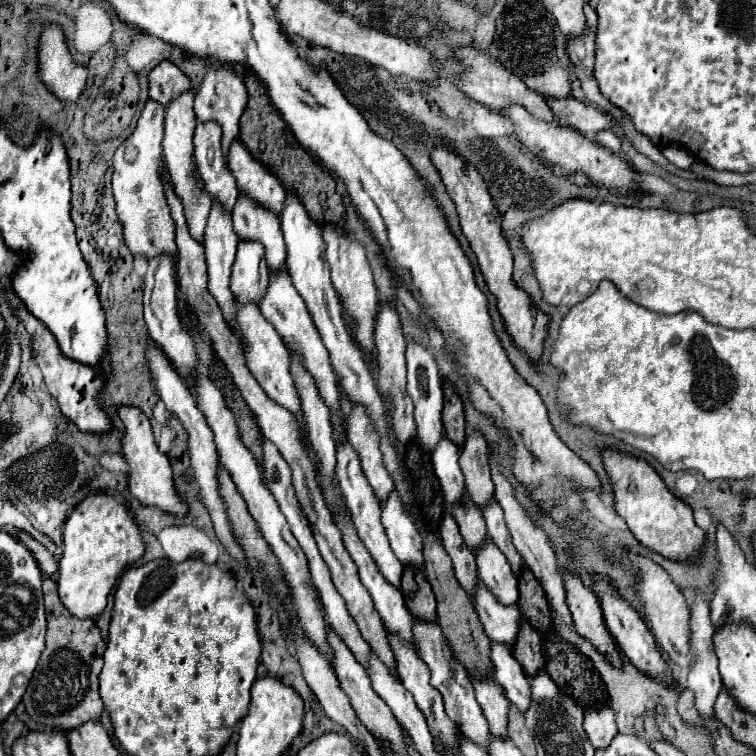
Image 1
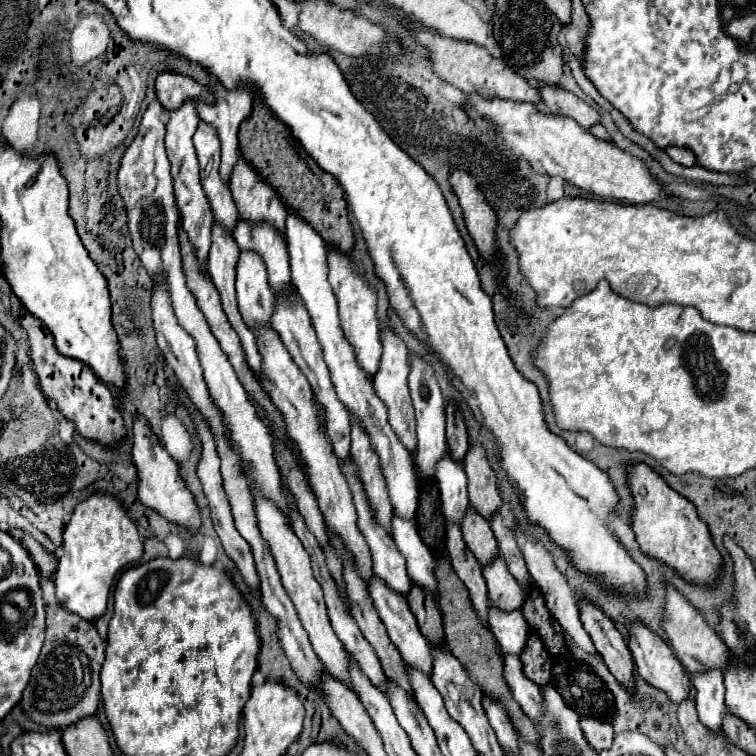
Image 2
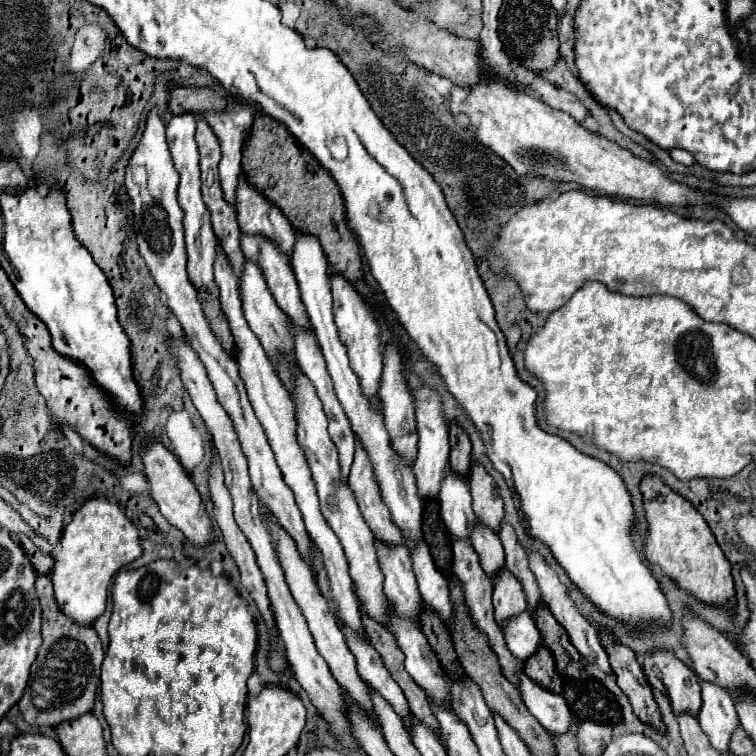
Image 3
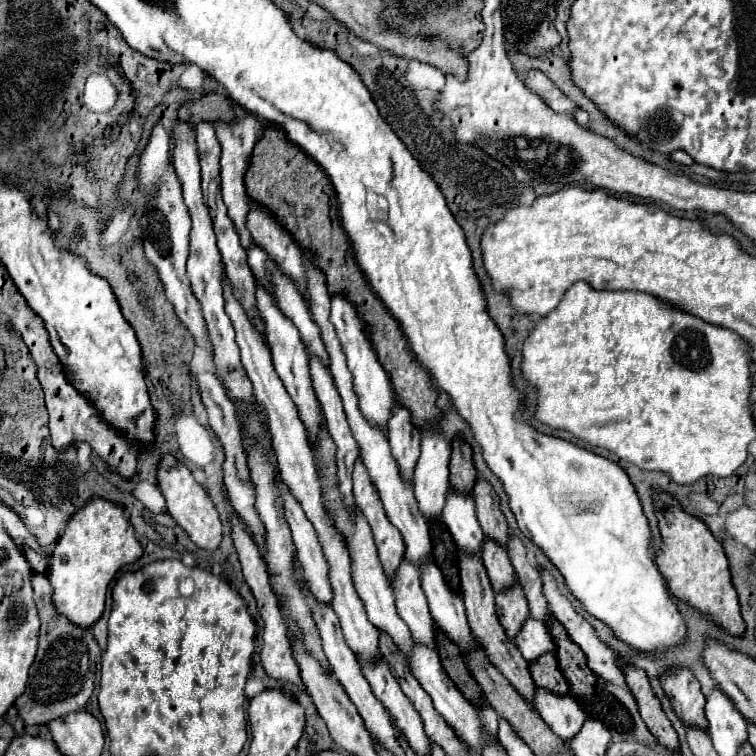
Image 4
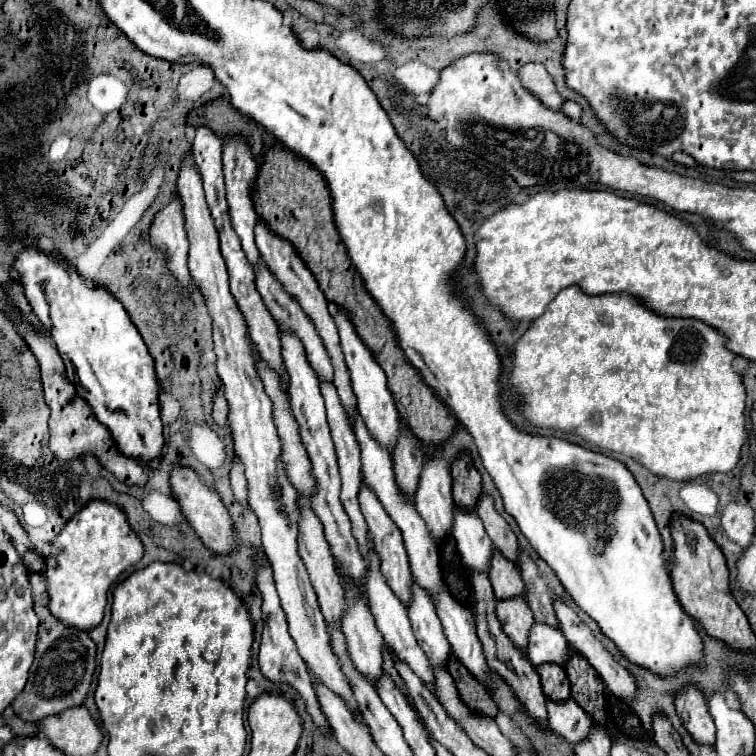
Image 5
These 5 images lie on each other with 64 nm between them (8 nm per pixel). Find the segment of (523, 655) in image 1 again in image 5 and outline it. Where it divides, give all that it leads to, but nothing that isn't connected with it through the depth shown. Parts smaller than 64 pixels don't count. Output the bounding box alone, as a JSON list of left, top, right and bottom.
[536,664,570,700]

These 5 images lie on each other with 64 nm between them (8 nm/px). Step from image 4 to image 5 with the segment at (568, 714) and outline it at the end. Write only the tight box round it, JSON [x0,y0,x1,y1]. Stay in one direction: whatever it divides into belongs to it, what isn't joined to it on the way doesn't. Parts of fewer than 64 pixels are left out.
[548,698,592,744]

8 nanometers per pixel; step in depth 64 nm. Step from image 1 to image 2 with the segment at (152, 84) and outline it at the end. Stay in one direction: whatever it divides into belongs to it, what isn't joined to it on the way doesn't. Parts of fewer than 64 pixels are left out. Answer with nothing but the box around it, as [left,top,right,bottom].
[154,70,212,110]

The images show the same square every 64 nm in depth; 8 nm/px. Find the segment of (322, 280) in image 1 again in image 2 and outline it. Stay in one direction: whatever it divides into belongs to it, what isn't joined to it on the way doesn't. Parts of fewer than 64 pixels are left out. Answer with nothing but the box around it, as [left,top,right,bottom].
[284,212,418,518]

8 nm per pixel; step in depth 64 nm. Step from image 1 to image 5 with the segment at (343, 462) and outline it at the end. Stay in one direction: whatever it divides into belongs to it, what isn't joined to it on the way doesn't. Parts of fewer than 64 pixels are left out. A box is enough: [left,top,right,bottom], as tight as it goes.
[406,580,450,666]

